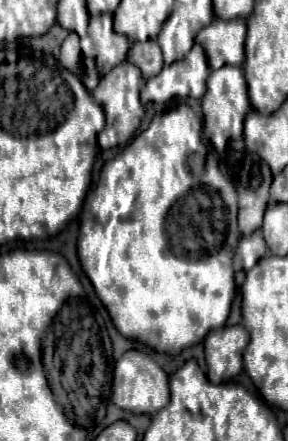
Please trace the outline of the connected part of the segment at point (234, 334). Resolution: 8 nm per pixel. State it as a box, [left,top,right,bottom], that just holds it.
[204,325,248,383]

